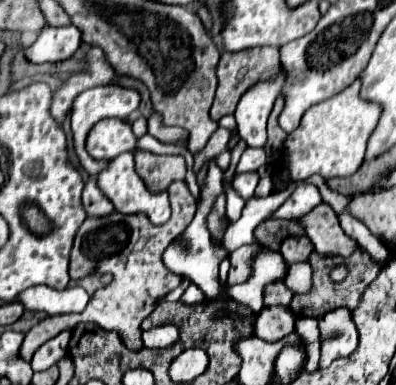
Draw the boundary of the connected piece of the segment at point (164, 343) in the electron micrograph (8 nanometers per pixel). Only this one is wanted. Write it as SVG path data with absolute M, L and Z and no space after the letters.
M162 325L152 327L144 331L144 347L170 347L178 337L178 331L174 325Z

